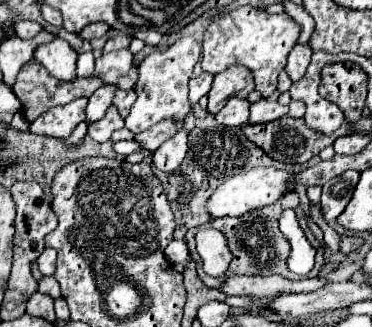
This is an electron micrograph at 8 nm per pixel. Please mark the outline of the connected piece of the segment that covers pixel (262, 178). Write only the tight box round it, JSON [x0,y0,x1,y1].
[207,167,295,217]

